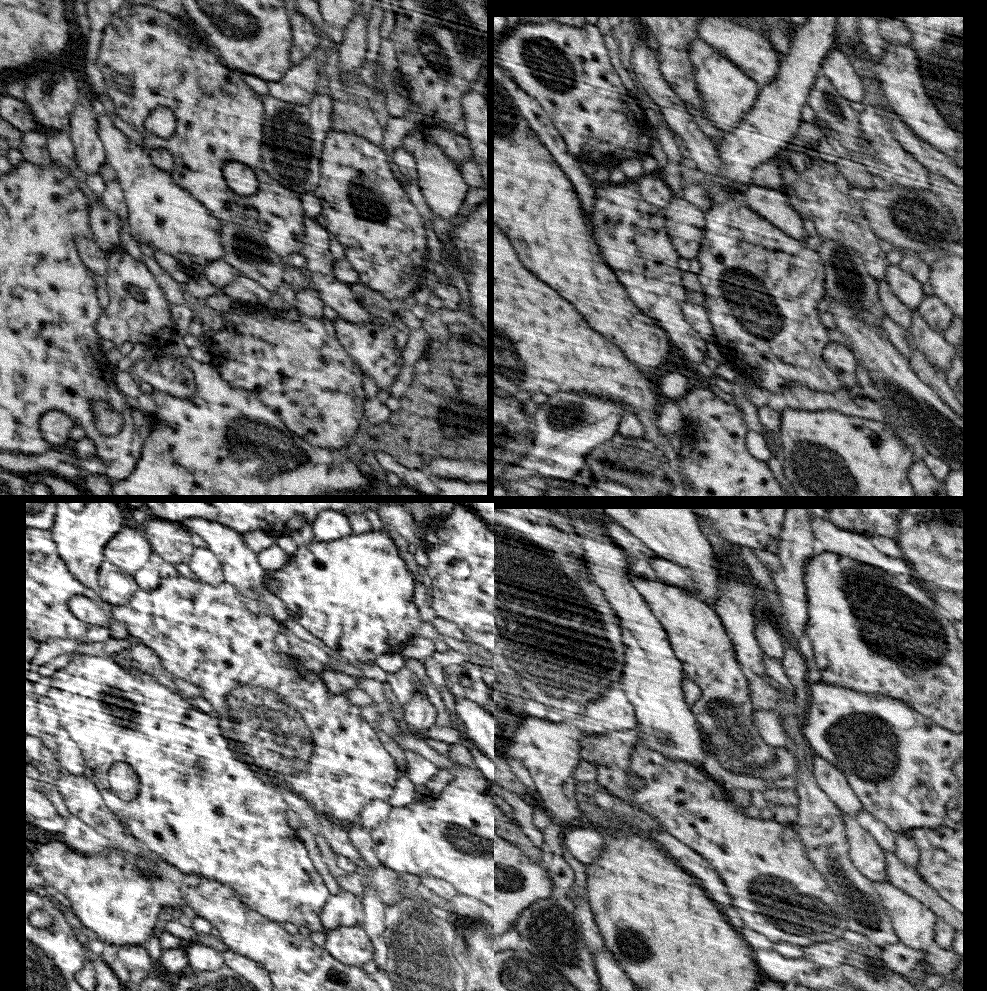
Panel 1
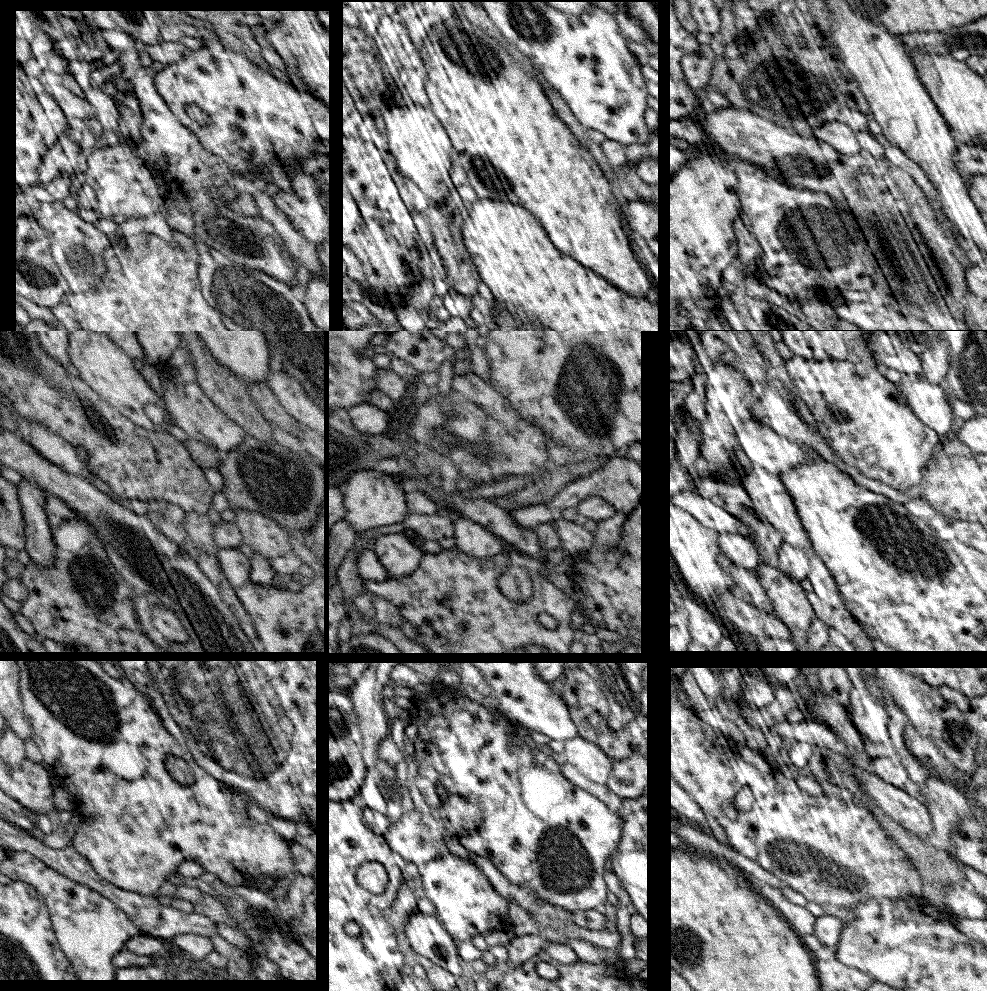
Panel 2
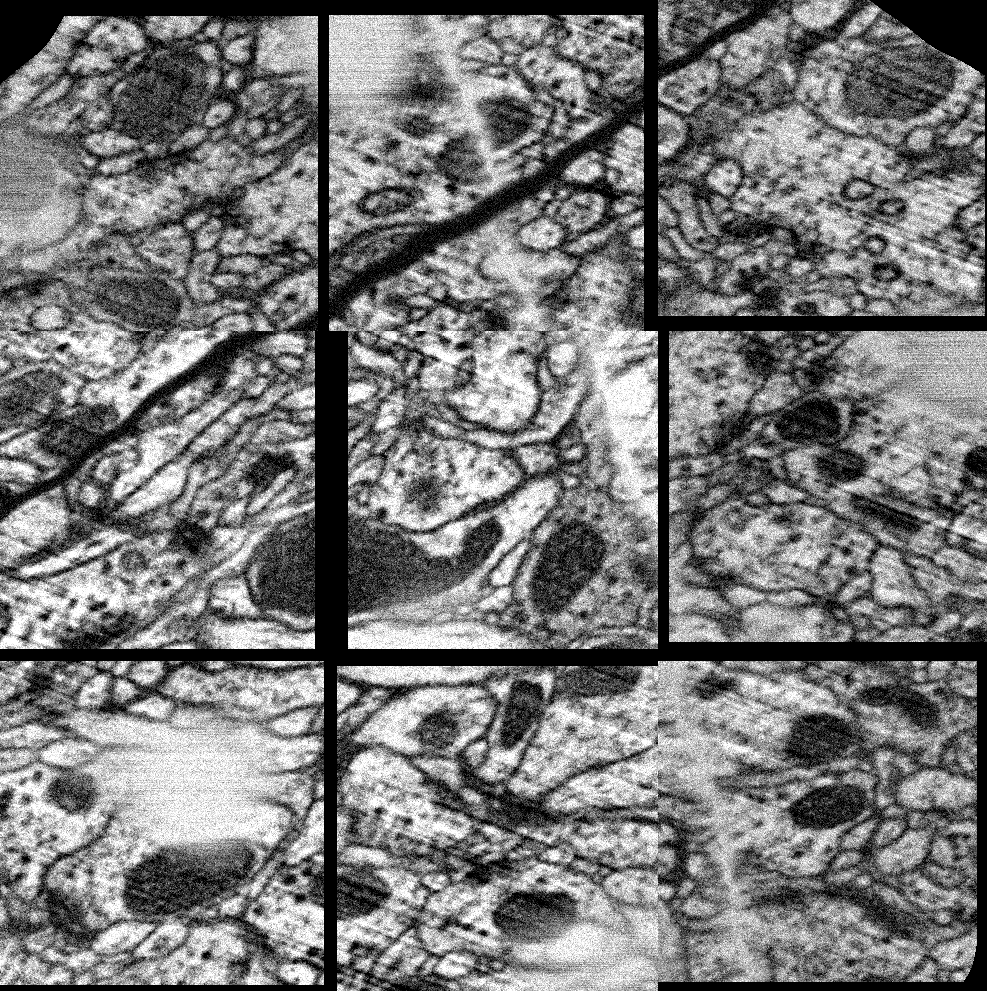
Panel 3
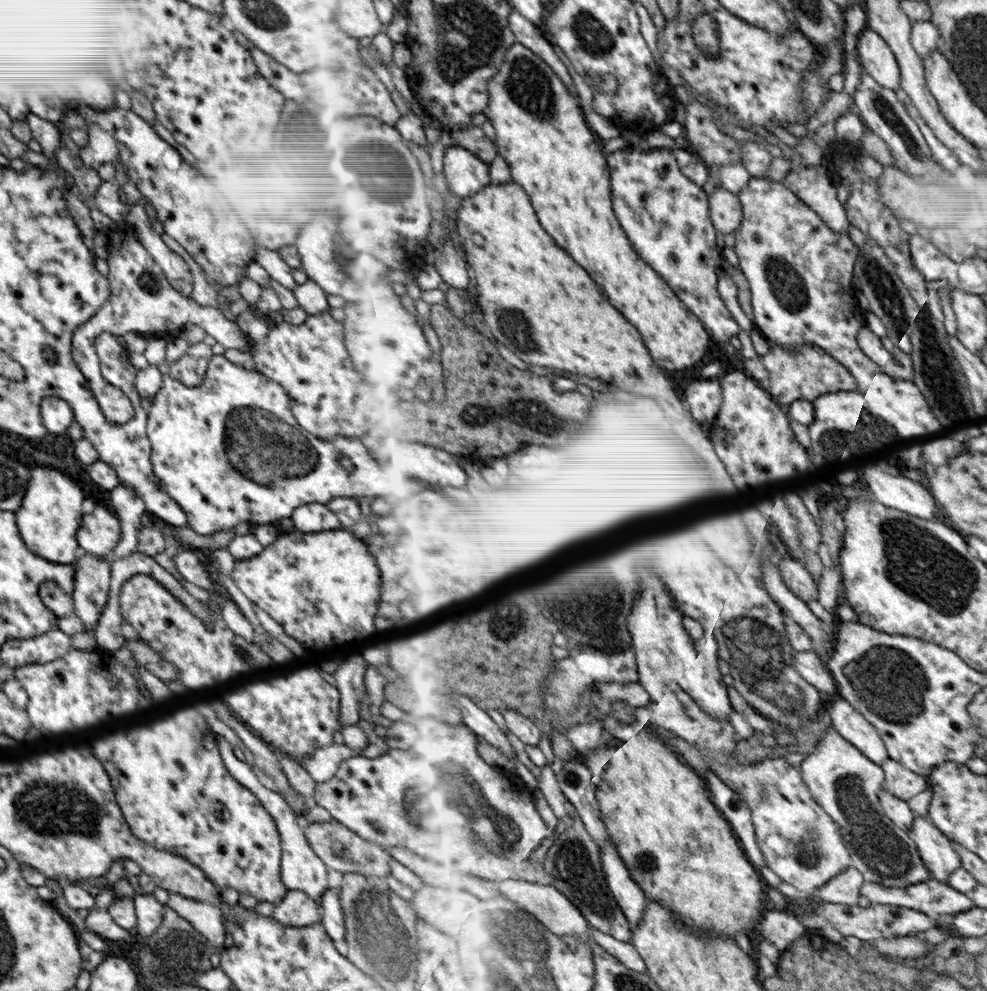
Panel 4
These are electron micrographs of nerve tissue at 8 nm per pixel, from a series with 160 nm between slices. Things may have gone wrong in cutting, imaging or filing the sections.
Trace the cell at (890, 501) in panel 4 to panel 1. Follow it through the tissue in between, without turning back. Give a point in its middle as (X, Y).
(861, 548)

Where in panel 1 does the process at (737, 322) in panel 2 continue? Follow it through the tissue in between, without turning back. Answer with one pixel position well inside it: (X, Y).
(483, 728)

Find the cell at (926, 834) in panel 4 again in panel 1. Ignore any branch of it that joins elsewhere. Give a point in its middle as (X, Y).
(914, 922)

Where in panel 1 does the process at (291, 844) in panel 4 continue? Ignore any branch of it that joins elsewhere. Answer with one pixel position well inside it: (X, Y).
(343, 910)

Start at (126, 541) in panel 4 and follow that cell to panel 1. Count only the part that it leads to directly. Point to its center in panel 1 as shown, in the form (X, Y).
(221, 456)

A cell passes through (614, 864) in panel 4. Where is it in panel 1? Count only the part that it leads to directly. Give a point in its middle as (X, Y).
(617, 987)

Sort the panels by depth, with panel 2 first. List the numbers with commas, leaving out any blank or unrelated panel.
2, 3, 1, 4

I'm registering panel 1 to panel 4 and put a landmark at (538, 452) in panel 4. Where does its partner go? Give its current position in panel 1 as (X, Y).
(512, 465)

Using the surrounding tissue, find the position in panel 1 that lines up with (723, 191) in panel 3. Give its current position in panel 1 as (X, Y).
(74, 417)

